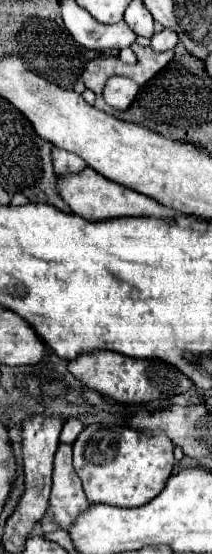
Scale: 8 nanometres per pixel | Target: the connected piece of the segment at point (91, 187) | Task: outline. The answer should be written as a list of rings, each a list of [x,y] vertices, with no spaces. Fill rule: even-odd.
[[[83,168],[79,174],[67,174],[67,178],[59,178],[59,194],[63,194],[63,200],[67,202],[71,212],[85,220],[109,220],[121,216],[157,216],[157,218],[177,216],[175,210],[165,208],[159,202],[151,200],[149,196],[137,194],[131,188],[125,188],[117,182],[111,182],[109,178],[99,176],[99,172],[95,172],[93,168]]]

